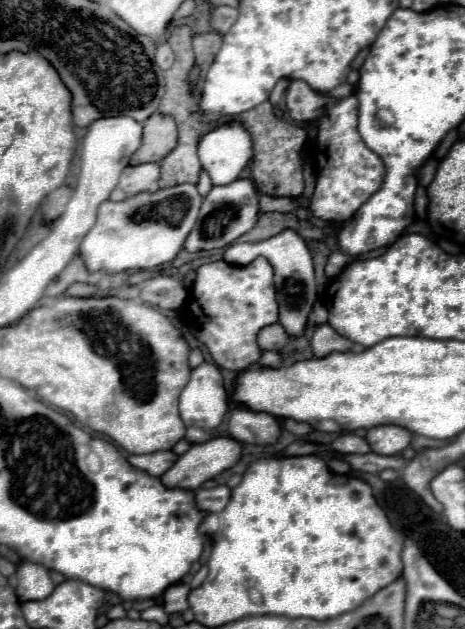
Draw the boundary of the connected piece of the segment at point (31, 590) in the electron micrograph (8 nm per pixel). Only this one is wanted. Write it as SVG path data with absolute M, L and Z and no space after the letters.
M22 560L16 566L16 578L18 578L18 596L20 600L42 600L46 596L50 596L50 592L54 590L54 582L50 580L50 574L44 566Z

